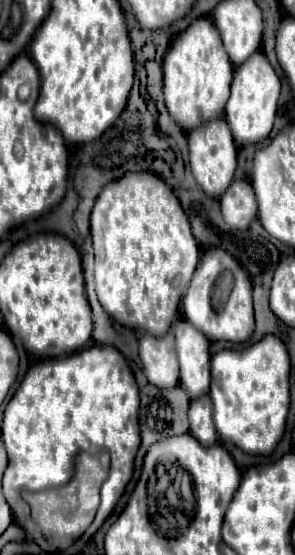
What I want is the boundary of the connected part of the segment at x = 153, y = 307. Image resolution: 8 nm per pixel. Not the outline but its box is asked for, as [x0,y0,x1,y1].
[90,172,200,336]

